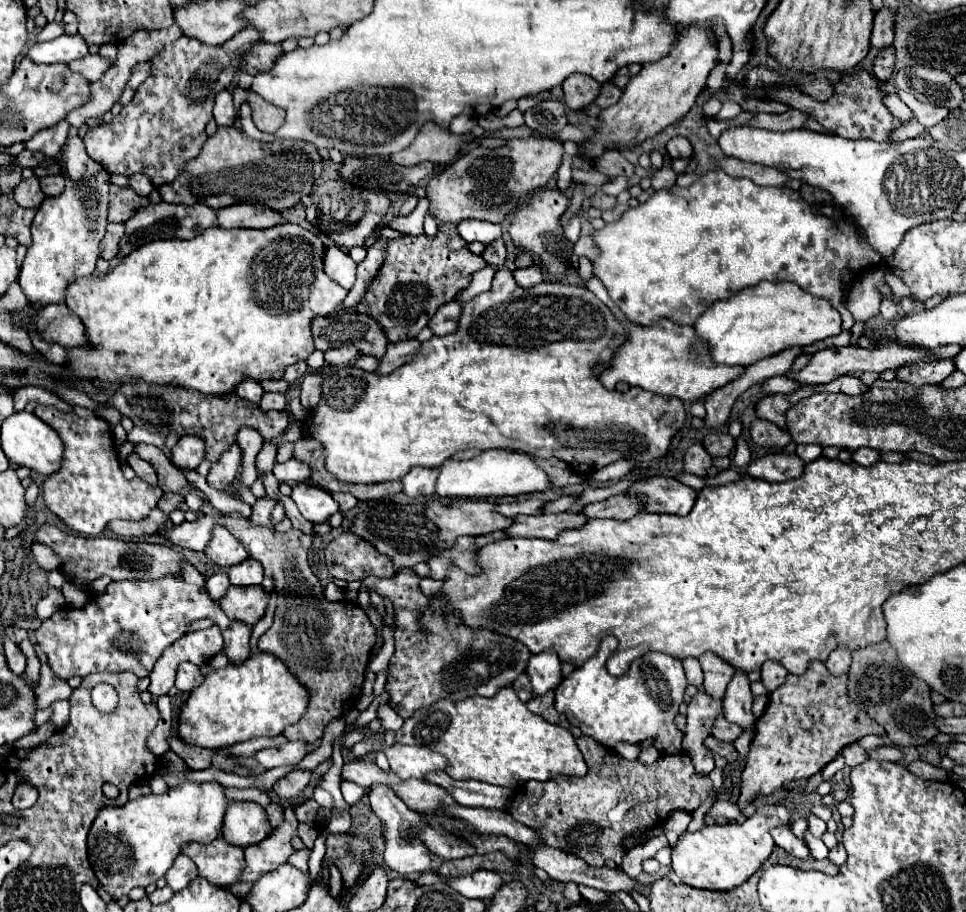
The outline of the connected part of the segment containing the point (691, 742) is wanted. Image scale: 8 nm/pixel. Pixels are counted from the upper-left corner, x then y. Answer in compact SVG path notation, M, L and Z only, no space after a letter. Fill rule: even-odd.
M703 688L691 698L687 706L687 728L683 736L683 752L691 756L695 770L709 774L715 768L711 752L703 746L703 740L711 734L715 718L723 714L723 700L709 696Z

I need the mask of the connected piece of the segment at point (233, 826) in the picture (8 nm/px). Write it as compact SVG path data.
M235 802L227 810L227 820L223 822L223 838L241 848L259 844L271 834L271 824L265 808L257 802Z

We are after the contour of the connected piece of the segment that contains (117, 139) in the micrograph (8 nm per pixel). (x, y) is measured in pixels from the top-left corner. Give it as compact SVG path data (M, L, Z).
M243 28L239 34L235 34L235 38L227 40L225 44L219 44L219 46L209 46L209 44L203 44L203 42L187 38L187 36L181 36L179 40L167 44L161 52L157 52L149 60L151 76L135 90L135 96L131 98L131 102L125 104L123 110L109 124L91 128L85 134L83 142L87 146L89 156L110 173L116 172L131 176L131 174L143 170L143 174L149 176L149 180L153 182L155 188L173 182L183 172L185 164L201 152L205 140L209 138L205 132L205 126L213 118L215 96L221 90L229 88L233 74L237 72L237 64L239 64L241 56L255 42L259 42L259 34L255 32L255 28Z

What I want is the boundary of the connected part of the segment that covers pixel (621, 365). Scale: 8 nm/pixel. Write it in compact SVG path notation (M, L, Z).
M593 276L587 282L587 288L603 304L607 304L607 308L615 314L615 318L625 330L625 342L617 348L609 366L599 374L599 380L607 390L615 390L617 382L627 382L629 386L639 386L655 394L695 402L707 396L707 392L713 392L717 386L723 386L723 382L731 382L735 376L739 376L739 372L743 372L743 368L715 368L715 364L691 364L691 360L687 360L687 348L695 344L695 332L691 332L691 326L677 326L671 320L659 320L651 326L635 324L627 320L627 316L611 300L607 288L603 286L603 282L599 282L599 278Z

